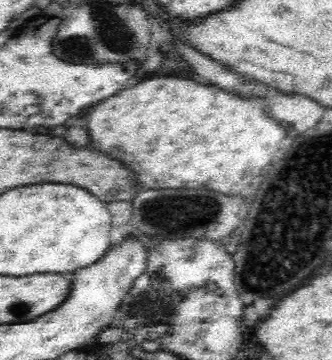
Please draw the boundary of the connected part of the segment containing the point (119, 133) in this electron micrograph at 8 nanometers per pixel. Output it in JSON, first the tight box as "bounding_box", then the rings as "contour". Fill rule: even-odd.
{"bounding_box":[87,78,287,195],"contour":[[[151,78],[133,88],[125,88],[119,94],[115,94],[113,98],[107,98],[107,100],[99,102],[97,106],[93,106],[87,112],[87,126],[89,126],[91,146],[97,146],[97,150],[105,150],[105,154],[113,154],[113,158],[125,158],[125,162],[133,162],[133,166],[137,166],[137,174],[141,174],[141,188],[147,188],[147,190],[153,190],[153,188],[209,188],[209,190],[215,190],[224,195],[239,195],[245,186],[249,186],[251,180],[255,176],[259,176],[267,164],[271,164],[281,141],[287,137],[285,128],[276,120],[271,120],[269,114],[263,110],[263,100],[239,98],[217,86],[203,86],[193,80],[185,80],[185,78]]]}

